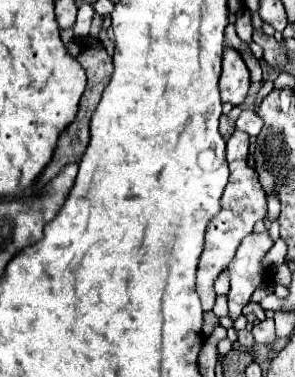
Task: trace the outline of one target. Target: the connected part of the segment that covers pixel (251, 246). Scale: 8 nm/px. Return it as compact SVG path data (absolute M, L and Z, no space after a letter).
M268 231L264 233L250 233L240 249L236 251L236 257L228 265L230 275L230 293L228 293L228 309L232 301L232 315L230 319L236 321L242 315L242 309L250 301L256 287L268 279L268 275L260 267L260 259L264 253L272 247L272 239Z

